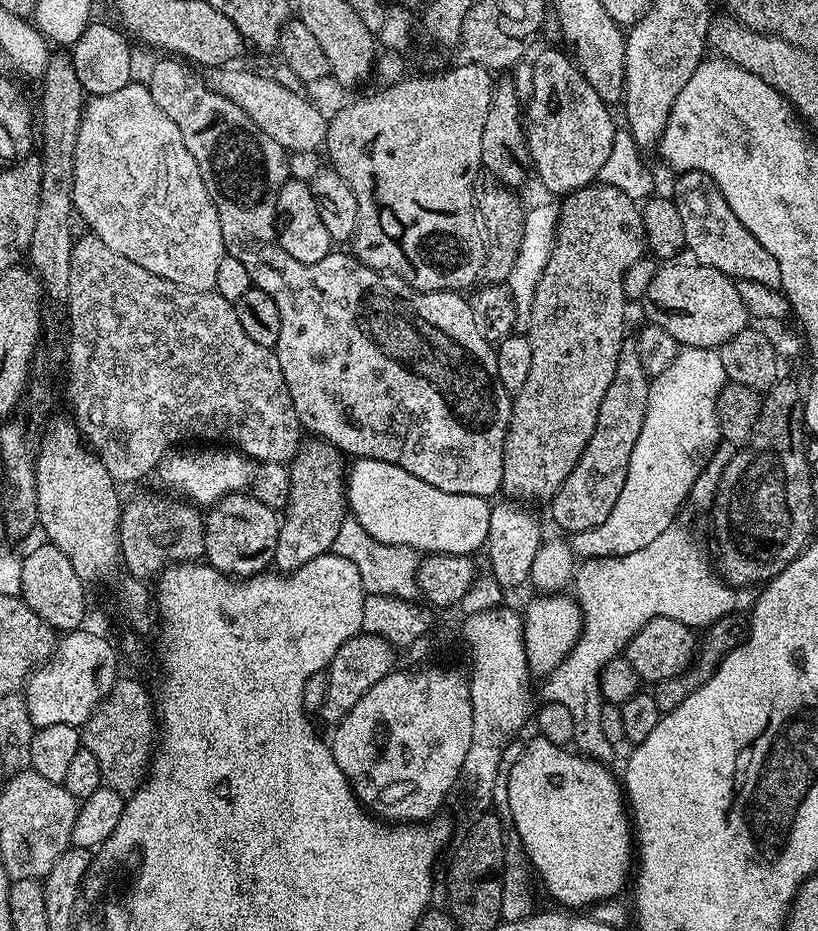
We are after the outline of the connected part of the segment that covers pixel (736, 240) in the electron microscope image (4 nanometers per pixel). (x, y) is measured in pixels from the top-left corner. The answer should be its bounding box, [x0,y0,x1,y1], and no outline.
[674,172,782,288]

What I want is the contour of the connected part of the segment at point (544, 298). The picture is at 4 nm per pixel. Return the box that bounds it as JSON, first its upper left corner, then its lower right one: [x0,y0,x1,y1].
[502,182,646,502]

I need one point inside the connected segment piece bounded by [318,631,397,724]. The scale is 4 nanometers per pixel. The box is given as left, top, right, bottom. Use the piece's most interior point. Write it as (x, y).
(365, 658)

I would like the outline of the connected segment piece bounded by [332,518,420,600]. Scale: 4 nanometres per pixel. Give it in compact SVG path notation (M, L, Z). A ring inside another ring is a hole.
M346 518L342 526L338 526L338 536L334 538L332 552L354 562L365 593L396 596L400 600L416 600L420 596L420 587L416 585L418 553L415 548L378 542L370 538L366 530L362 530L359 522Z

